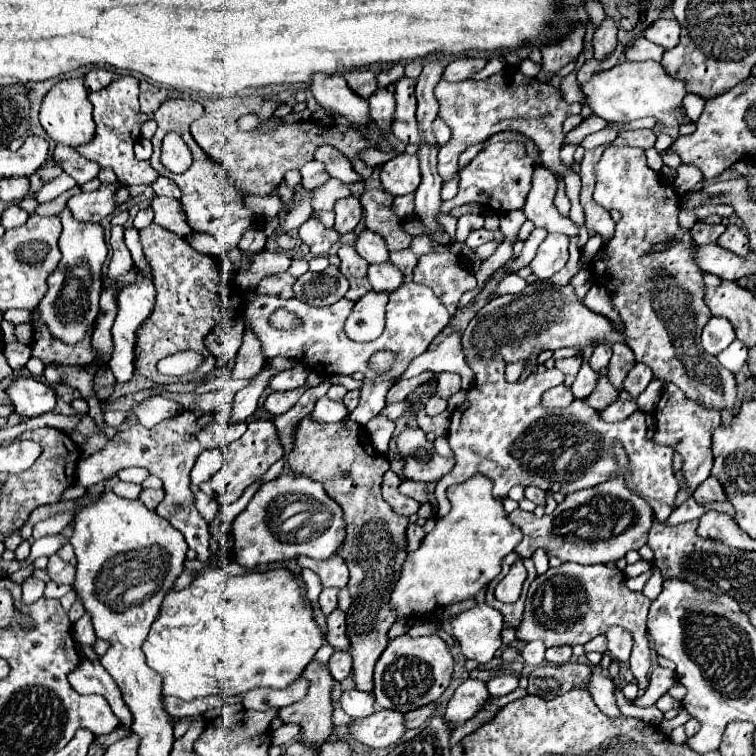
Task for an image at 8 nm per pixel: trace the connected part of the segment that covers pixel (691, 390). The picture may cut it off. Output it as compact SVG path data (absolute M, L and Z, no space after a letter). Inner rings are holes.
M610 146L596 164L594 202L622 214L614 236L598 250L592 266L596 282L610 292L612 306L626 326L628 346L634 350L636 360L648 364L654 378L674 382L692 402L710 410L734 412L738 402L734 374L718 358L702 354L700 334L712 318L704 302L706 272L696 264L696 244L690 230L678 224L680 198L676 190L646 166L642 148ZM670 236L680 242L674 248L656 252L654 246Z

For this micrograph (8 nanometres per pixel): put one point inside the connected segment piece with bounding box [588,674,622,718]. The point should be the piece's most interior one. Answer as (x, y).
(602, 689)

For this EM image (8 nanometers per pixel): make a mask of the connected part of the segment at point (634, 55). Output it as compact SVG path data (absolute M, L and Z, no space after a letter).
M638 38L632 48L626 52L626 60L632 60L632 62L644 62L644 60L654 60L654 62L660 62L662 60L662 54L664 54L664 48L646 40L646 38Z

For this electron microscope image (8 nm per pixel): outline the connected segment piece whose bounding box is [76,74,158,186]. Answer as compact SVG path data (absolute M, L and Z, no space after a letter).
M120 76L110 86L98 92L90 92L90 102L94 104L94 122L96 132L94 138L86 144L76 146L80 156L96 162L100 168L112 168L120 182L130 184L152 184L158 178L158 172L150 166L150 162L142 162L134 154L134 144L140 140L140 126L148 120L148 114L140 112L138 104L138 84L140 80L134 76Z

